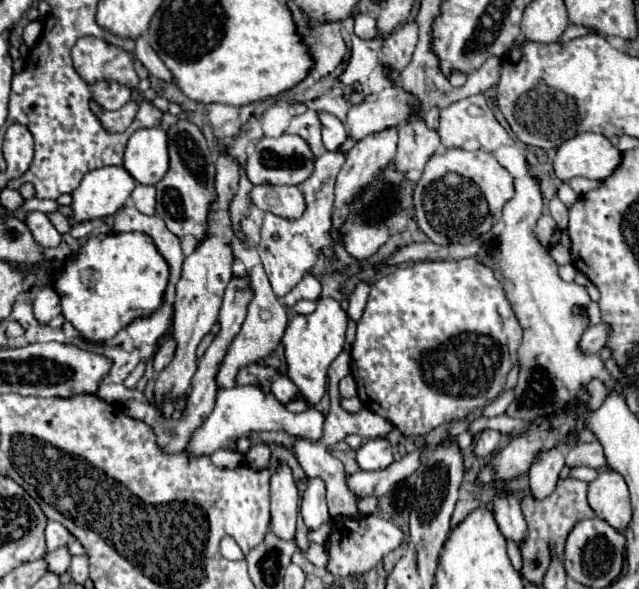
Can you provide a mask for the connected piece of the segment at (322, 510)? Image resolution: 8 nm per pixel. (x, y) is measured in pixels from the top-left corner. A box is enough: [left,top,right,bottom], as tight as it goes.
[301,478,331,530]

